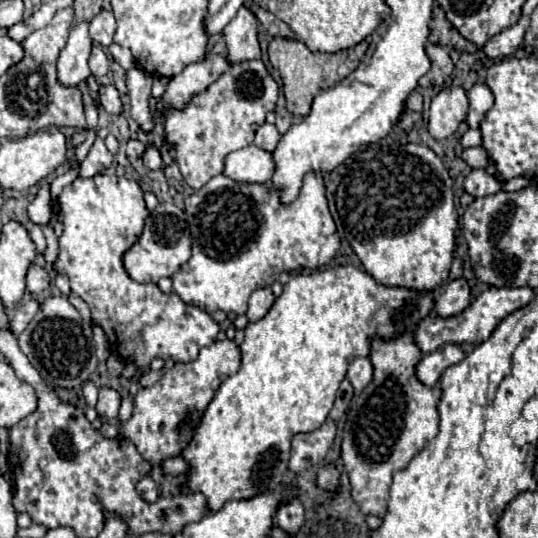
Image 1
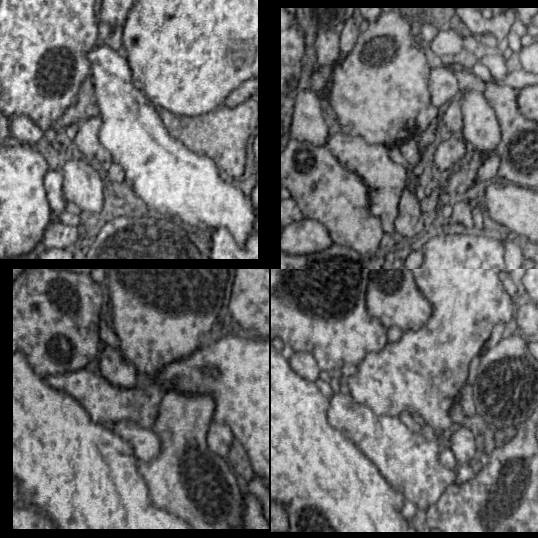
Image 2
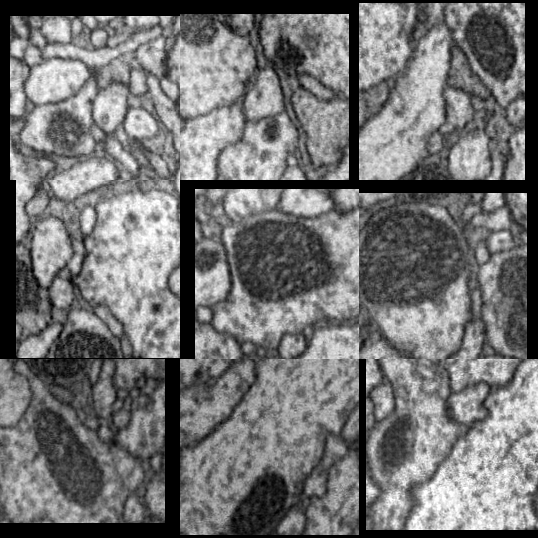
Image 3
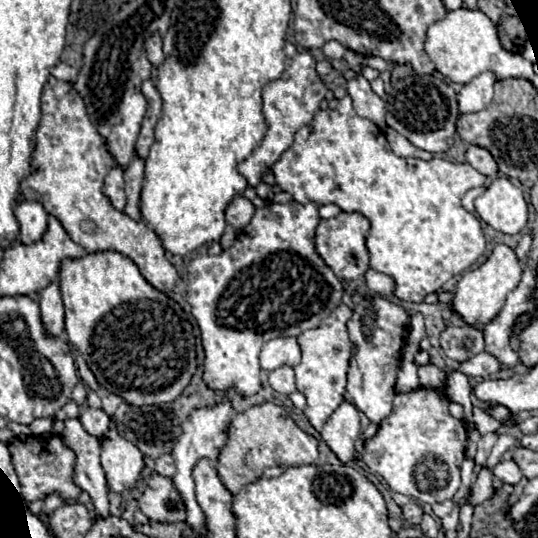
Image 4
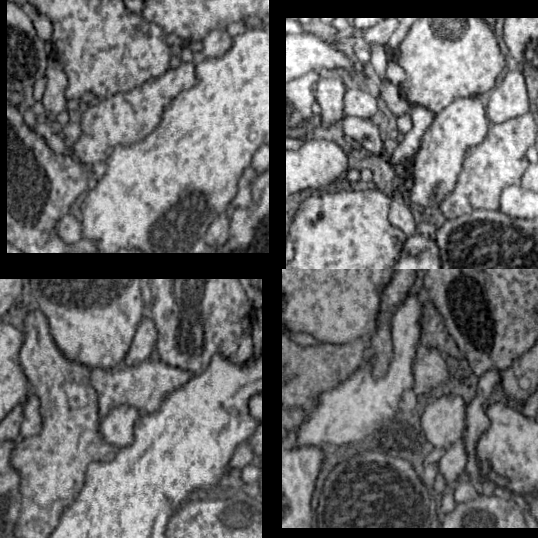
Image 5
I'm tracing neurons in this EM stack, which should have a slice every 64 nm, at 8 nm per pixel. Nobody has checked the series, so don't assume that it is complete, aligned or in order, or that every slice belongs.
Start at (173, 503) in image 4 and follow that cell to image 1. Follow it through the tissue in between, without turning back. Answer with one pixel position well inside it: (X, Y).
(442, 65)

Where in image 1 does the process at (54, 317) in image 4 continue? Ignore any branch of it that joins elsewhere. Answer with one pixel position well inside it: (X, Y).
(455, 300)

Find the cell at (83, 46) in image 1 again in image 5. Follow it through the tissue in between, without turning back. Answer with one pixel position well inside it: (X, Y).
(331, 93)

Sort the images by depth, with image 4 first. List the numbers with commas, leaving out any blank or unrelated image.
4, 5, 3, 2, 1

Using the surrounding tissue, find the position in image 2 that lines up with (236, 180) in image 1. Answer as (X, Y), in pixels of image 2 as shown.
(326, 253)

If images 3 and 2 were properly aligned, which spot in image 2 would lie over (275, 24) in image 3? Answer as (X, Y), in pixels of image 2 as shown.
(299, 54)

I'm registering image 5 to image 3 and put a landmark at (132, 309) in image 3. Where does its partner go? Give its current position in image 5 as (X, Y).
(58, 5)

